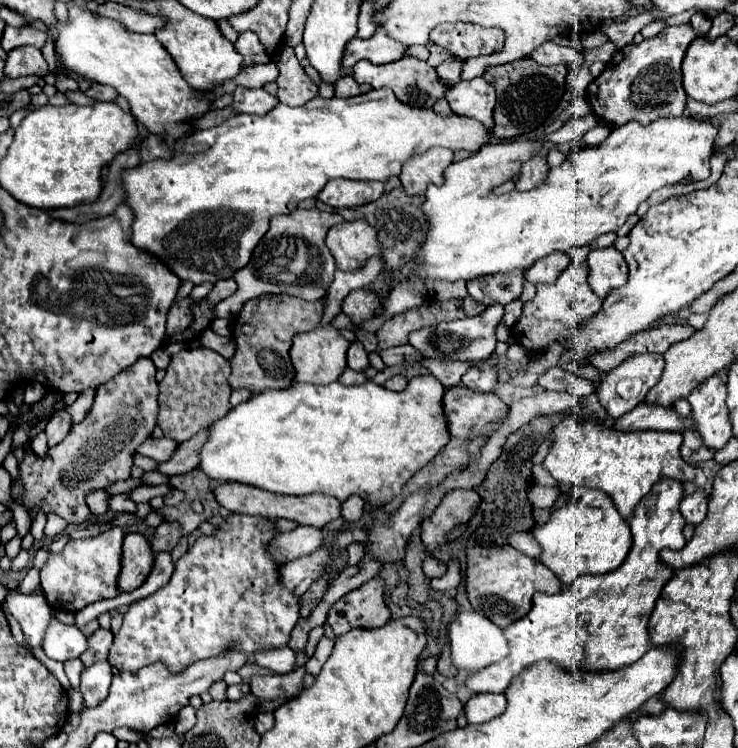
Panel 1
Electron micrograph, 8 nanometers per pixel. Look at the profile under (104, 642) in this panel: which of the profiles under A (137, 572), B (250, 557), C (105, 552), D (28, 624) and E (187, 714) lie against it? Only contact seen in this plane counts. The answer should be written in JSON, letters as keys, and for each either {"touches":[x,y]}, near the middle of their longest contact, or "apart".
{"A":"apart","B":{"touches":[111,645]},"C":"apart","D":"apart","E":"apart"}

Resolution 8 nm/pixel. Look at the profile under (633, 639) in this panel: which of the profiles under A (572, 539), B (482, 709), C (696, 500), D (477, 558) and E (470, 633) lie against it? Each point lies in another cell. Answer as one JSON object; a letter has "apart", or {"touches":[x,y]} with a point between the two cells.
{"A":{"touches":[614,568]},"B":{"touches":[489,692]},"C":{"touches":[681,512]},"D":{"touches":[532,603]},"E":{"touches":[498,660]}}

